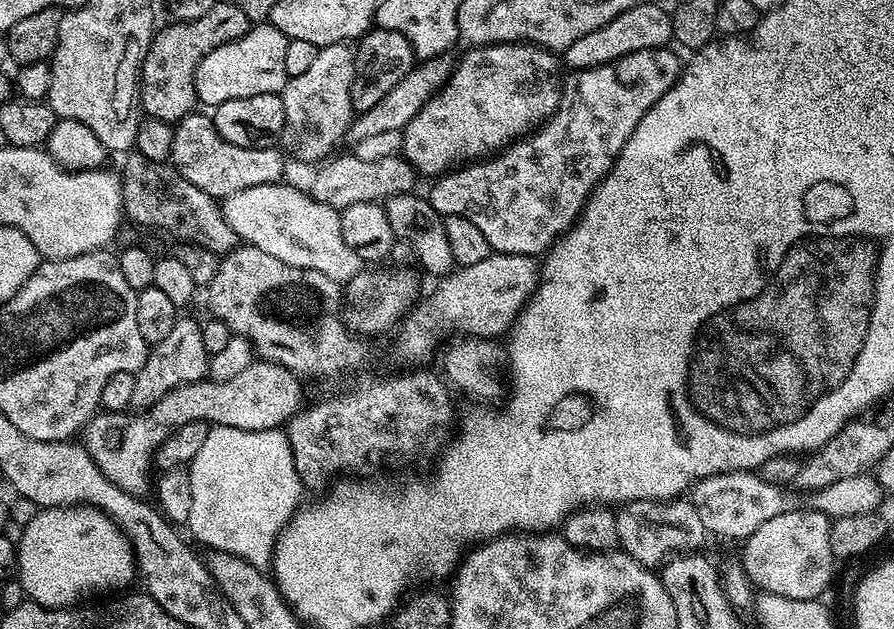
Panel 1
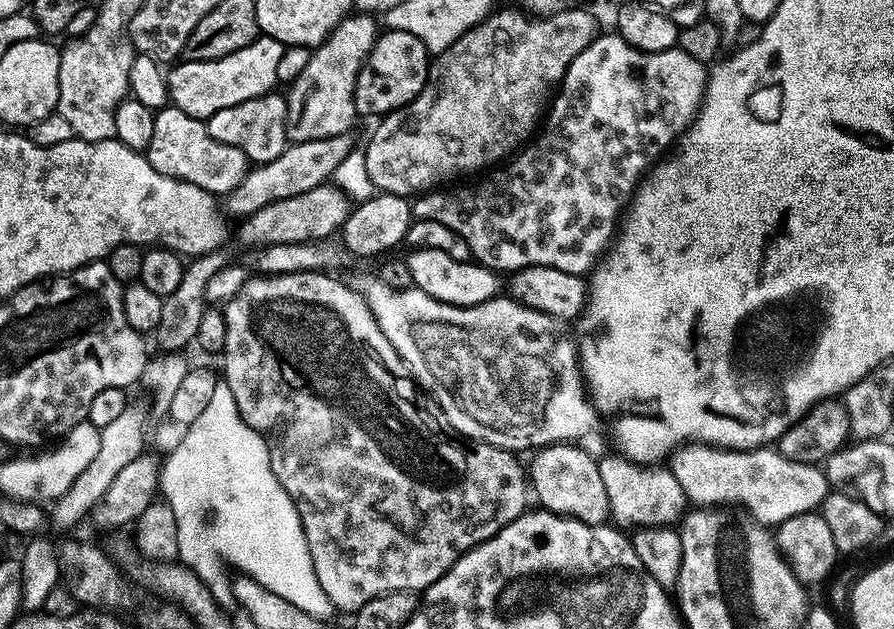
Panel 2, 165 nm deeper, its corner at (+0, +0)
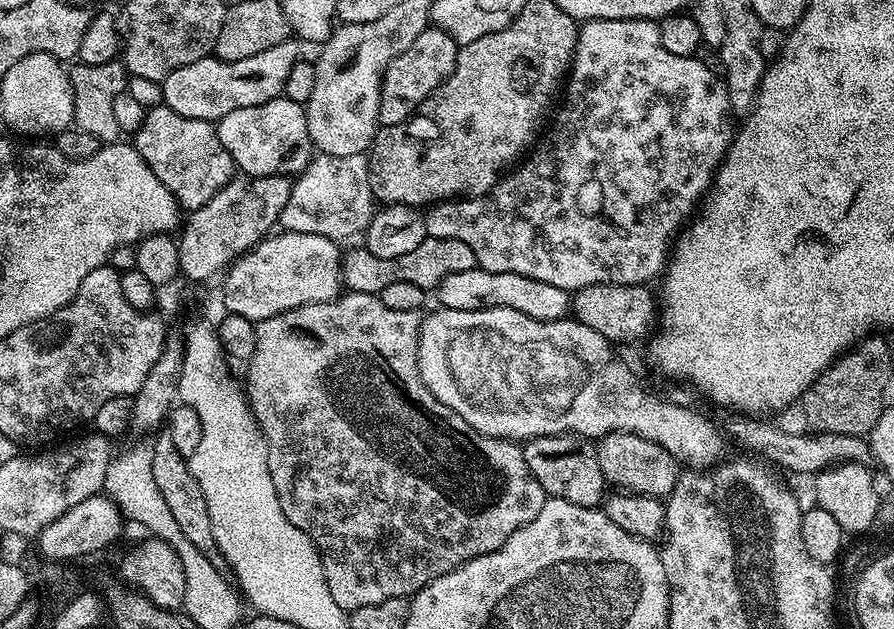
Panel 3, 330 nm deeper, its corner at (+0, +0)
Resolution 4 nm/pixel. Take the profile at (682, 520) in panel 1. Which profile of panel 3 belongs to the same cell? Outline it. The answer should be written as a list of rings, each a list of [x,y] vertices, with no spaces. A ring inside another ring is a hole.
[[[611,432],[599,437],[596,444],[598,454],[598,466],[602,466],[602,474],[609,485],[626,492],[636,492],[639,496],[658,496],[667,498],[674,490],[678,482],[682,468],[675,458],[669,454],[662,446],[654,442],[646,442],[646,438],[638,438],[638,434],[626,434],[625,432]]]

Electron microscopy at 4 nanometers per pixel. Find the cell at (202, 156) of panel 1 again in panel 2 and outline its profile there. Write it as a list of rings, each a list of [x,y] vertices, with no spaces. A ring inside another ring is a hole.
[[[165,106],[156,112],[154,138],[150,138],[146,155],[150,166],[154,166],[158,174],[175,180],[185,180],[213,194],[233,192],[250,169],[248,156],[242,154],[238,146],[226,146],[226,142],[218,142],[218,138],[208,132],[205,121],[174,106]]]

